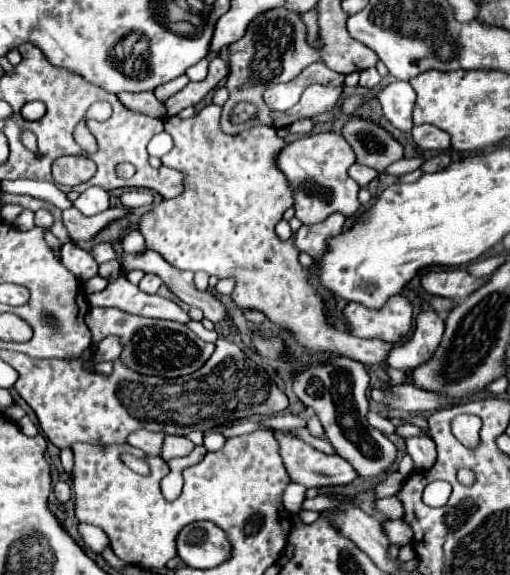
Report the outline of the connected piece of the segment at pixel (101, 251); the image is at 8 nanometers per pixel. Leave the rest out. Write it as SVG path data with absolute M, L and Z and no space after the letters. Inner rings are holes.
M98 243L92 247L92 257L98 261L98 263L104 263L104 261L110 261L110 259L116 259L118 255L114 253L112 245L110 243Z

